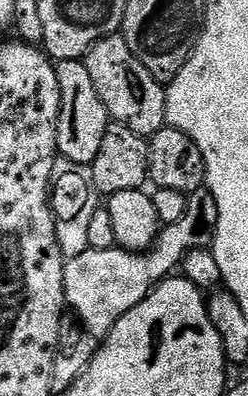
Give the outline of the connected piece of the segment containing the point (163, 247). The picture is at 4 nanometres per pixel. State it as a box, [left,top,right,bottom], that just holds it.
[64,188,218,335]

